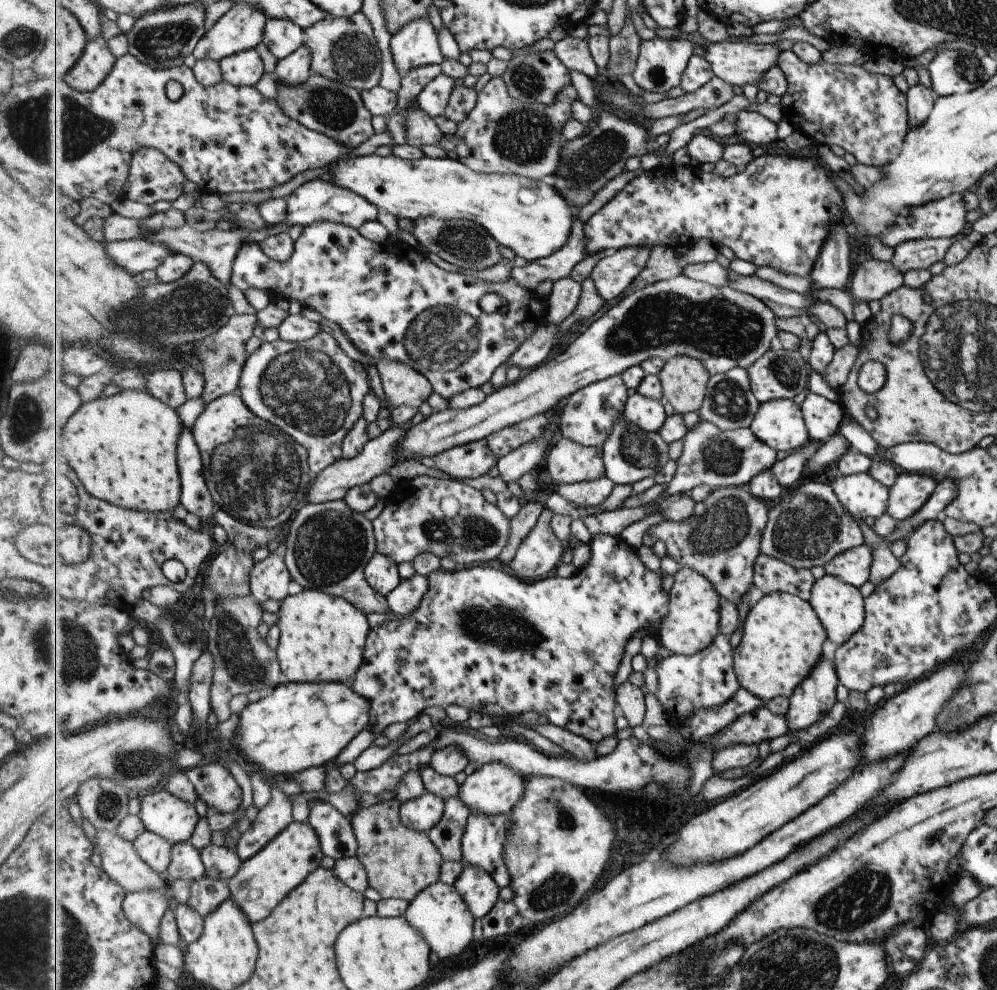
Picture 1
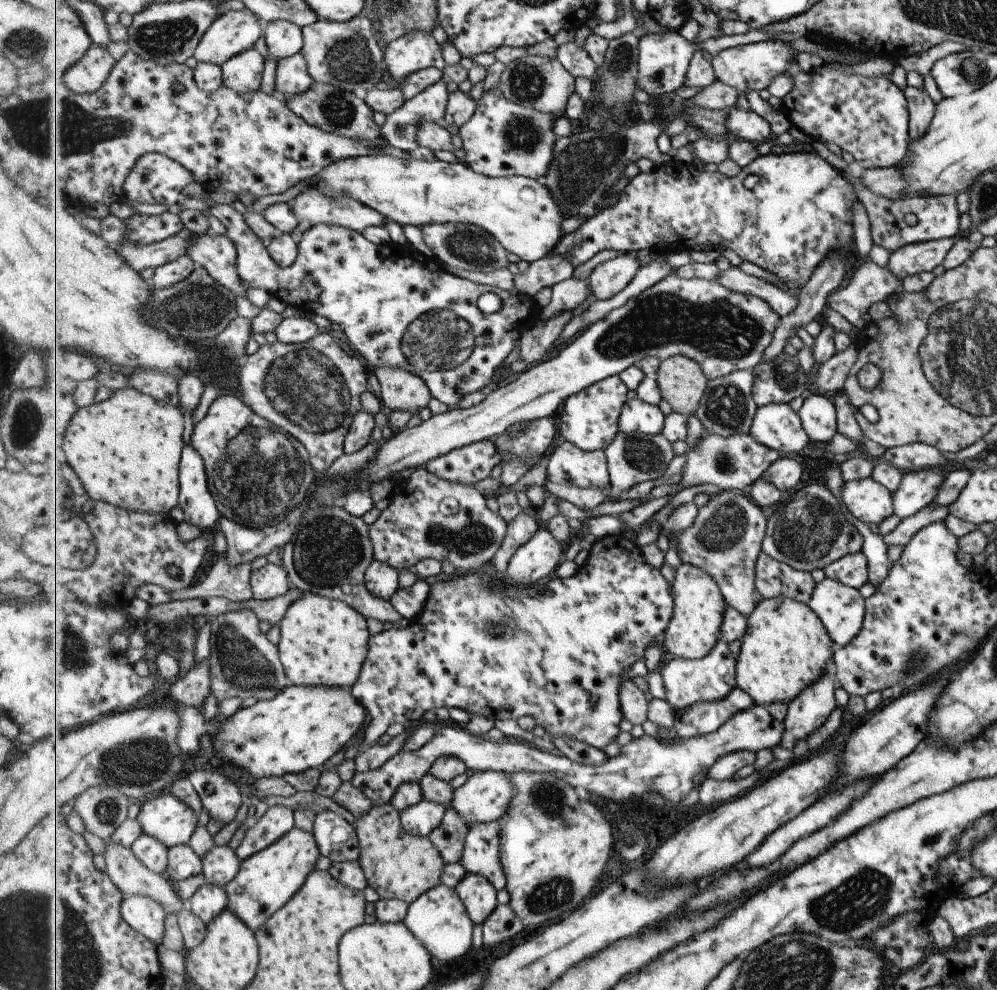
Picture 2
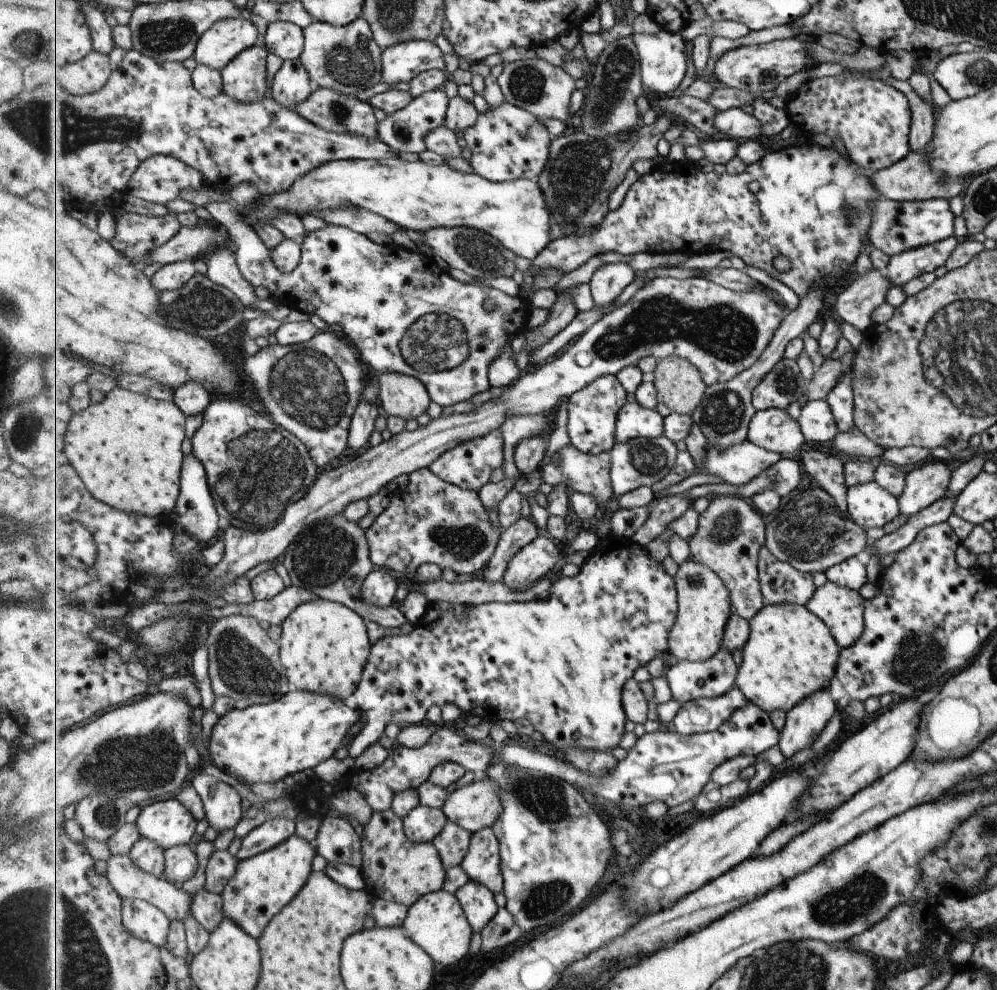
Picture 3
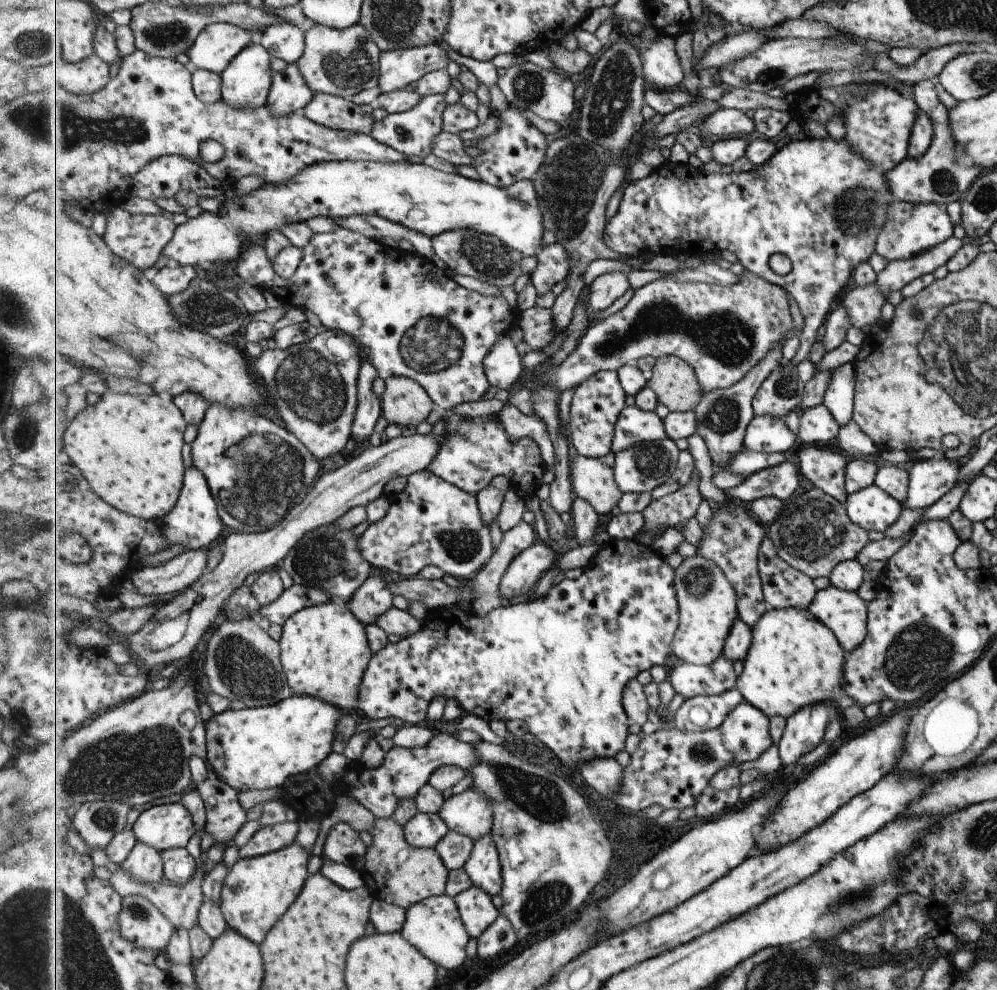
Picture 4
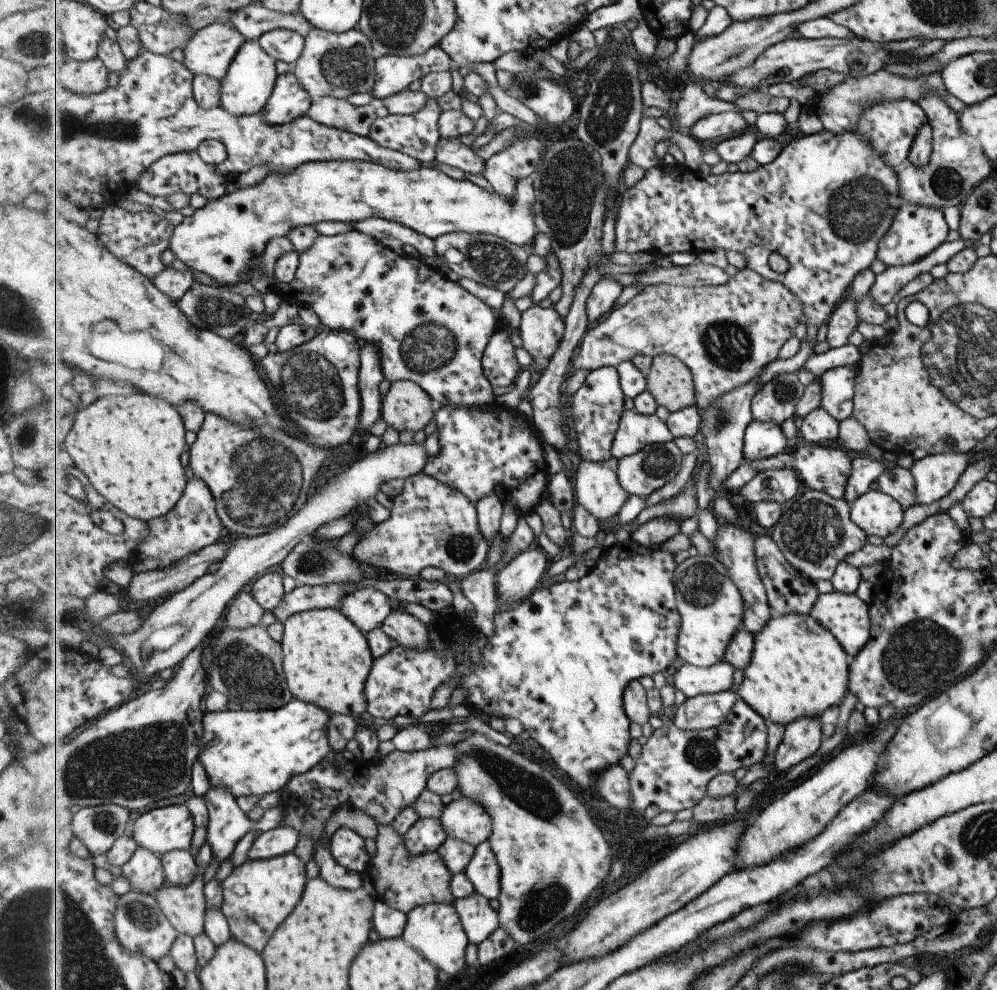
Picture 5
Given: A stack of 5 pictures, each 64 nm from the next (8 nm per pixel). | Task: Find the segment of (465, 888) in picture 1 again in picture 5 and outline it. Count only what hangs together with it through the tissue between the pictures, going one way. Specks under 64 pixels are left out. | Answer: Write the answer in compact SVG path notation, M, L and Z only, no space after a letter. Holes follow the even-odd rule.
M475 892L466 898L453 902L460 914L462 924L469 941L478 946L500 926L500 912L491 906L491 902Z

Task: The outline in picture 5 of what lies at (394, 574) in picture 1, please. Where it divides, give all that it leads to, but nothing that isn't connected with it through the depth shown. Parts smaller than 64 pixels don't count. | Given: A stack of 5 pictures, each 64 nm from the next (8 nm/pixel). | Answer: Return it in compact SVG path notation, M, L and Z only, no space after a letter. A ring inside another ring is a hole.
M374 586L347 595L340 608L365 634L383 628L385 620L394 612L393 601Z

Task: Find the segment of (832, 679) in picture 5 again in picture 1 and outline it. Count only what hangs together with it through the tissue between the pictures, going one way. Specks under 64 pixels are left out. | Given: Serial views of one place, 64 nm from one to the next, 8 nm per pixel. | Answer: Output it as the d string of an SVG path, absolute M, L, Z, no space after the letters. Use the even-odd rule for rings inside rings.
M793 593L763 595L745 619L742 640L736 648L736 673L741 686L765 704L777 696L791 698L813 674L827 646L827 633L810 601Z

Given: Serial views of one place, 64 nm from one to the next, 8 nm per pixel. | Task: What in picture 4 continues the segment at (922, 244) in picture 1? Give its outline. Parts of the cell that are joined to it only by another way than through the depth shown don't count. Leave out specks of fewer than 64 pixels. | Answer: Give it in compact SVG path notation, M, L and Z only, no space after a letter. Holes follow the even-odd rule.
M950 237L917 255L889 261L885 269L876 274L875 284L886 300L885 295L891 291L901 291L904 285L919 276L933 273L937 267L945 265L962 245L963 240Z

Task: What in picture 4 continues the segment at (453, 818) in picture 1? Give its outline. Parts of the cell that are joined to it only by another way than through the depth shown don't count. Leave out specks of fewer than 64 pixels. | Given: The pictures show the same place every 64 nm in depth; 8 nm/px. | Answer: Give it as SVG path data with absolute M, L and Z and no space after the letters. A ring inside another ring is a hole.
M451 831L435 847L449 872L464 869L471 857L474 840L469 836Z

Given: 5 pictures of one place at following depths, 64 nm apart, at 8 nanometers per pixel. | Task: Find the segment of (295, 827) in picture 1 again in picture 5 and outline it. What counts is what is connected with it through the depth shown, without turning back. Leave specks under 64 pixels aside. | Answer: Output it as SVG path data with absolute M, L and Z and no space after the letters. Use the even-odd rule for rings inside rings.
M295 852L280 855L273 859L247 859L241 866L235 867L222 882L224 902L221 910L229 922L232 936L262 954L270 944L277 928L294 912L297 904L300 904L307 884L305 862Z

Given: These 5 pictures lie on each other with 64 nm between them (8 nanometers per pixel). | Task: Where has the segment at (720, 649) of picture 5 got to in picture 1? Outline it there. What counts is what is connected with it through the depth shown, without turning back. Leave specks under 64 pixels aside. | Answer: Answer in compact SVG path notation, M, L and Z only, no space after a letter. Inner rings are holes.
M689 566L681 567L673 577L674 583L669 591L672 604L669 607L668 618L661 624L658 641L672 654L695 656L703 652L705 648L711 647L713 641L721 633L721 601L723 598L708 577Z

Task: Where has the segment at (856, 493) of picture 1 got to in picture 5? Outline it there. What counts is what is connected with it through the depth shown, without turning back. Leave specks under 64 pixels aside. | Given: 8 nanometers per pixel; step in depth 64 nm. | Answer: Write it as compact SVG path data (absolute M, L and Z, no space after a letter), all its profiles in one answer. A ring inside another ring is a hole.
M867 490L847 504L850 519L866 534L881 539L897 529L904 512L891 496L879 490Z

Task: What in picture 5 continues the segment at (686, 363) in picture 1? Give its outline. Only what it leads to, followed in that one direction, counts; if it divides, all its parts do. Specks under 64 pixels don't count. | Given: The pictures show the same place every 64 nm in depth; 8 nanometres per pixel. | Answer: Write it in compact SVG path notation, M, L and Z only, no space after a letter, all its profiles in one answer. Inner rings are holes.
M672 355L655 358L648 377L648 390L670 413L693 407L697 401L696 382L689 366Z

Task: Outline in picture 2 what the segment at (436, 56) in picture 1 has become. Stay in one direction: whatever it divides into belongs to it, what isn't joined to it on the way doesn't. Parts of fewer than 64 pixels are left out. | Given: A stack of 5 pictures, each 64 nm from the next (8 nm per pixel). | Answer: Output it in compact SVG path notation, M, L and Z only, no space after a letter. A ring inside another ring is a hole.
M409 32L409 36L403 36L403 38L388 44L384 55L385 64L387 64L385 66L386 72L398 81L429 67L437 67L441 70L447 68L447 62L443 58L443 50L441 50L439 42L433 38L433 34L429 34L429 32Z

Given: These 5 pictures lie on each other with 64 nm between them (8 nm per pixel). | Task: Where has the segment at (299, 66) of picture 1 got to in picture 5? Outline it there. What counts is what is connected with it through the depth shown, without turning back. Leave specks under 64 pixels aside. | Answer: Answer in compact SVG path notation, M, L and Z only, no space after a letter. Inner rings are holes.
M295 70L281 74L268 106L264 109L264 118L273 125L291 123L306 115L313 104L312 97L297 79Z

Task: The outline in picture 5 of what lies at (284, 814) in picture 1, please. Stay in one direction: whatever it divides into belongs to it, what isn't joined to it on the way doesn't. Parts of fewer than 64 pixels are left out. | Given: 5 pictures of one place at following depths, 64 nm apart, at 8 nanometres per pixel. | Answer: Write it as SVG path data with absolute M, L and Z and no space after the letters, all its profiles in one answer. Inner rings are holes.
M279 825L267 832L257 833L247 852L247 858L252 860L273 859L291 853L299 842L299 835L296 826L290 825Z

